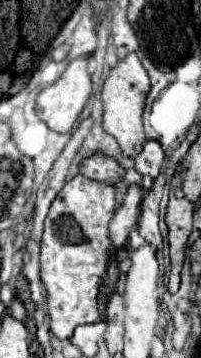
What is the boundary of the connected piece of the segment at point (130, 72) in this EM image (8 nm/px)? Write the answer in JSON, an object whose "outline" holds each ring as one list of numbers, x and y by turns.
{"outline":[[135,52,127,54,109,72,109,76,107,76,105,84,103,84,103,92,101,92,103,110,105,110,105,114,103,114,103,128,111,136,115,136,115,140,121,146,121,152,125,156,131,156,131,158,135,158,141,152,143,144,145,144,141,114,143,114,147,92,149,92,149,76,147,76,147,70,143,68,143,64,139,62,139,58,137,58]]}

